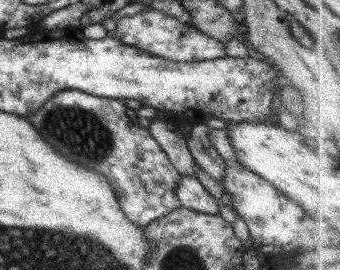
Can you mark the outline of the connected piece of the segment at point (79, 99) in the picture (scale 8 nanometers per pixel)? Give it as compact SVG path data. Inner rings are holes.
M58 91L38 112L30 115L30 122L40 132L40 136L46 136L44 140L56 152L60 152L68 160L72 160L88 170L94 170L94 172L100 172L102 176L106 176L108 182L112 184L112 190L114 190L126 218L132 220L136 226L145 227L153 220L166 216L181 206L175 190L182 180L182 174L174 168L158 141L151 135L149 128L145 128L139 123L135 124L126 115L128 108L124 108L124 103L122 100L107 100L82 91ZM114 102L122 104L122 110L114 108L112 106Z

